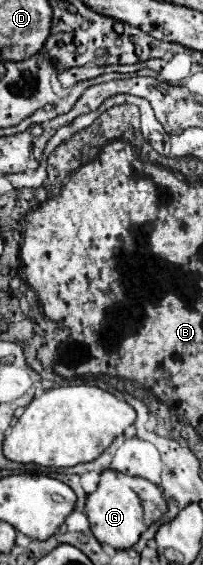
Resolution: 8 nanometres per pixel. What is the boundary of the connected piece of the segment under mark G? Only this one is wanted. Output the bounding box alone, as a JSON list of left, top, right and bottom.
[85,469,167,549]

